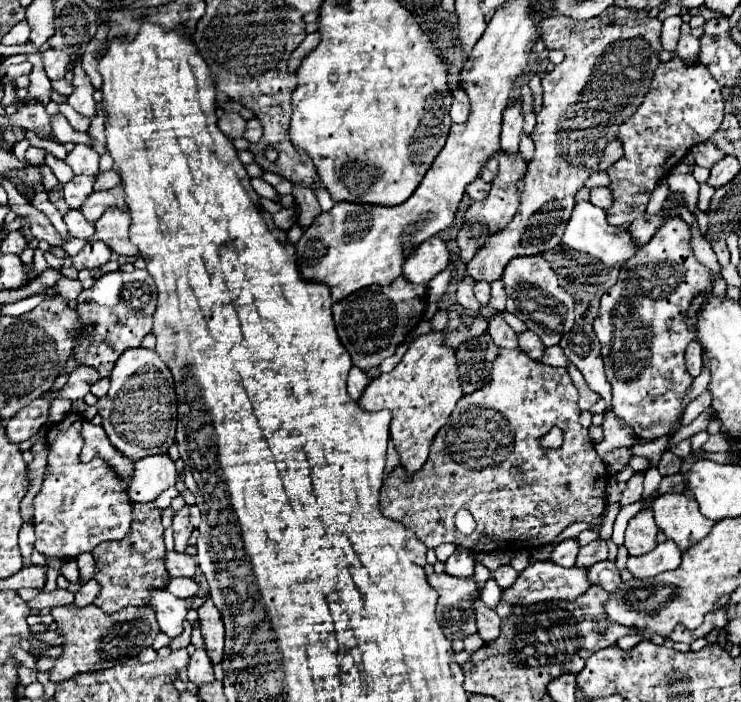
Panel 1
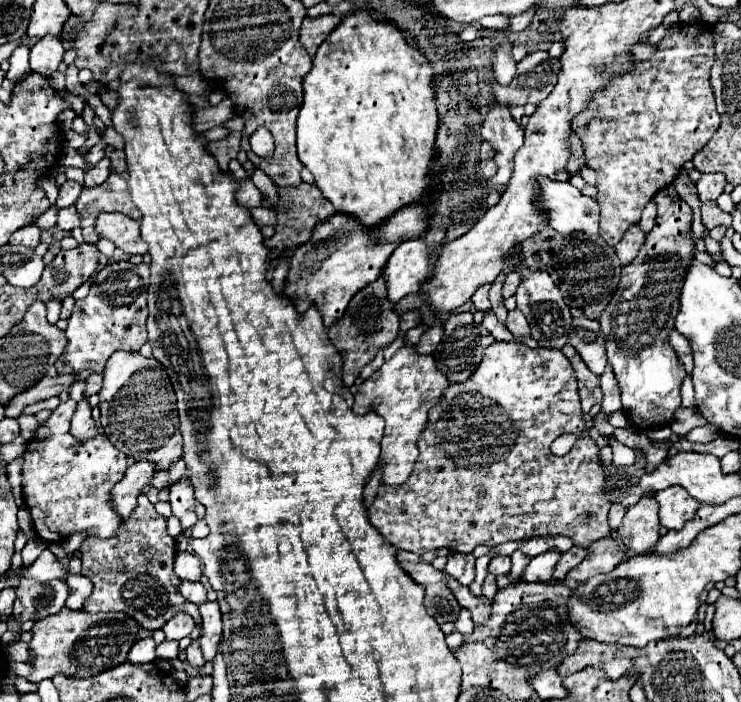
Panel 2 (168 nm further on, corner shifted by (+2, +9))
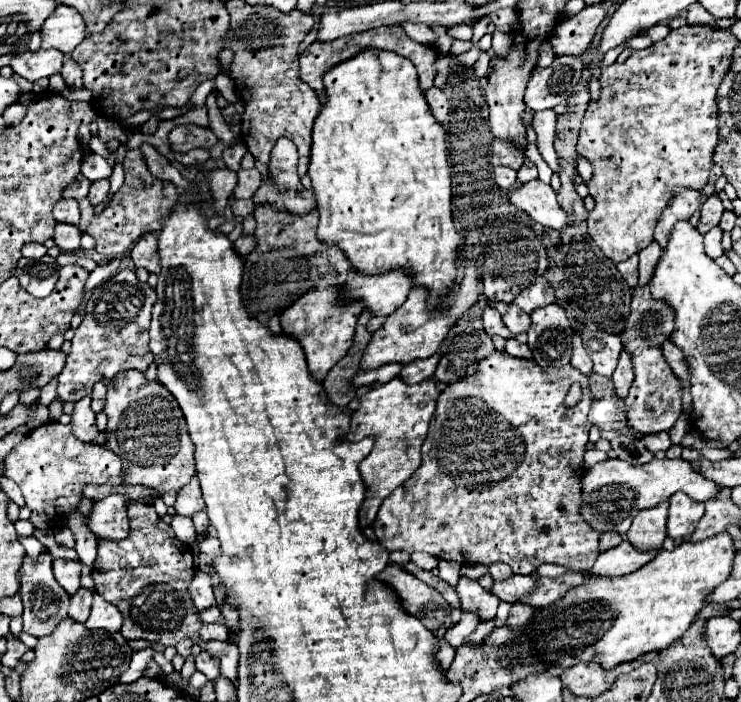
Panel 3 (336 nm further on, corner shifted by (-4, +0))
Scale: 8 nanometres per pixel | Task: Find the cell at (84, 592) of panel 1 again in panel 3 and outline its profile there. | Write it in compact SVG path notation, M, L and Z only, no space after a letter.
M80 587L74 595L72 595L72 603L70 603L70 611L68 615L78 621L78 623L86 623L88 615L90 615L90 607L92 607L92 591Z

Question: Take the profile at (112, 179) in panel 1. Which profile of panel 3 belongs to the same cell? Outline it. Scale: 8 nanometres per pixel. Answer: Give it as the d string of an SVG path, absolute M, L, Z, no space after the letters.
M98 179L92 183L90 187L90 193L88 193L88 199L92 205L100 205L108 199L108 193L110 193L110 183L108 179Z

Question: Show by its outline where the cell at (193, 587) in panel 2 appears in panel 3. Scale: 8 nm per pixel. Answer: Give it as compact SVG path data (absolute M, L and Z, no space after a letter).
M208 607L206 611L198 611L198 615L204 623L222 623L222 613L218 607Z

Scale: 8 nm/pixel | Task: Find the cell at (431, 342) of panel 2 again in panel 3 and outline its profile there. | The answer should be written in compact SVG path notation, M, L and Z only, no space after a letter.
M438 353L432 355L430 359L416 359L414 363L404 365L400 377L406 379L406 383L410 383L410 385L412 383L418 383L418 381L424 381L424 379L428 379L428 377L434 375L436 365L438 365L438 359L440 359Z

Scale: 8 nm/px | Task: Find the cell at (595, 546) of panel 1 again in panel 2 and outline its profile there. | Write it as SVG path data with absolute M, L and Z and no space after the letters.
M572 546L568 552L564 552L564 554L560 556L556 568L554 568L552 580L562 582L562 580L566 578L566 574L568 574L574 566L578 566L578 564L584 560L584 554L586 554L586 550L580 550L580 548L576 548L576 546Z

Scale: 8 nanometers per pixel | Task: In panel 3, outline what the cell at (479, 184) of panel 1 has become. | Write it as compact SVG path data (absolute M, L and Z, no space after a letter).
M496 167L494 169L494 181L498 183L498 187L508 189L516 183L516 171L510 167Z

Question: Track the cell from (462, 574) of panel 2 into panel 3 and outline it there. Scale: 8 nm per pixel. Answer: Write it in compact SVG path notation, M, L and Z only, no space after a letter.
M460 577L458 585L456 585L456 593L460 597L462 609L476 611L482 621L496 617L496 609L498 609L500 599L494 599L494 595L490 595L490 591L486 591L484 587L480 587L478 581L468 579L468 577Z

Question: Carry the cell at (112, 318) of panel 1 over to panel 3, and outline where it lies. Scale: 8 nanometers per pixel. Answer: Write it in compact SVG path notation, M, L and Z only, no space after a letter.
M124 269L98 285L88 295L86 307L108 307L104 313L86 313L80 327L74 331L72 349L62 373L58 375L58 397L62 401L78 401L92 393L96 381L108 385L108 381L126 369L146 371L152 363L148 347L150 309L156 301L156 291L150 283L142 283L134 271Z

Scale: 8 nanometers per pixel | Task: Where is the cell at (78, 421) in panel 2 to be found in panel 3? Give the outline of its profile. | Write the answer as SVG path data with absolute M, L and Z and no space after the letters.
M84 397L84 399L80 399L80 401L74 403L72 431L84 443L90 443L90 441L94 441L98 437L100 431L96 427L96 415L90 409L90 397Z

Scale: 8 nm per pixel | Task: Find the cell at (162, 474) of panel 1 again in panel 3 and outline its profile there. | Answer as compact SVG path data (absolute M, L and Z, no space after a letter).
M112 493L102 501L96 501L92 515L88 517L88 527L98 539L126 539L130 533L128 501L122 493Z

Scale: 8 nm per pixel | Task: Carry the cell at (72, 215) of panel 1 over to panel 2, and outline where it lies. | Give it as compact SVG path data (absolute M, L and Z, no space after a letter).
M70 206L70 208L64 208L64 210L58 210L58 222L56 226L64 232L72 232L74 228L80 226L80 216L76 214L76 208Z

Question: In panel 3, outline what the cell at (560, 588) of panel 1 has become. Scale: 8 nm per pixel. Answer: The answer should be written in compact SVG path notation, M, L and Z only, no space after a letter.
M622 541L620 545L602 551L594 563L594 567L588 571L590 577L620 577L634 573L648 561L652 561L656 551L636 551L628 541Z

